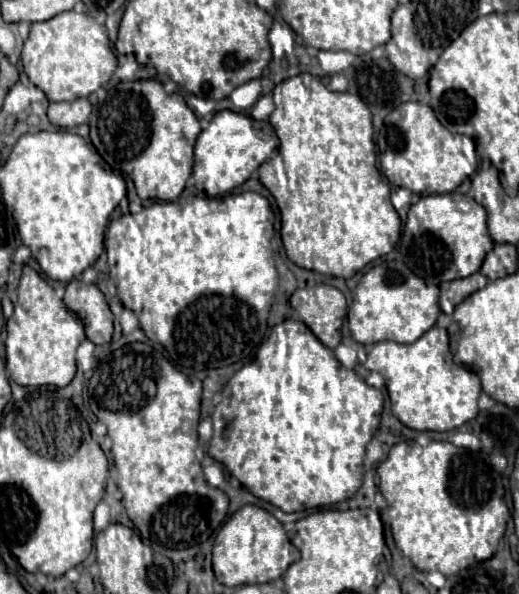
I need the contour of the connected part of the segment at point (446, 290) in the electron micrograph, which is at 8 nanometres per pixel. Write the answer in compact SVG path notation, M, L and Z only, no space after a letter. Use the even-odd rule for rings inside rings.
M475 272L475 274L467 276L467 278L442 282L439 286L439 305L442 312L451 315L454 312L455 306L459 302L463 302L463 298L473 294L475 290L481 290L485 284L487 284L487 278L481 272Z

